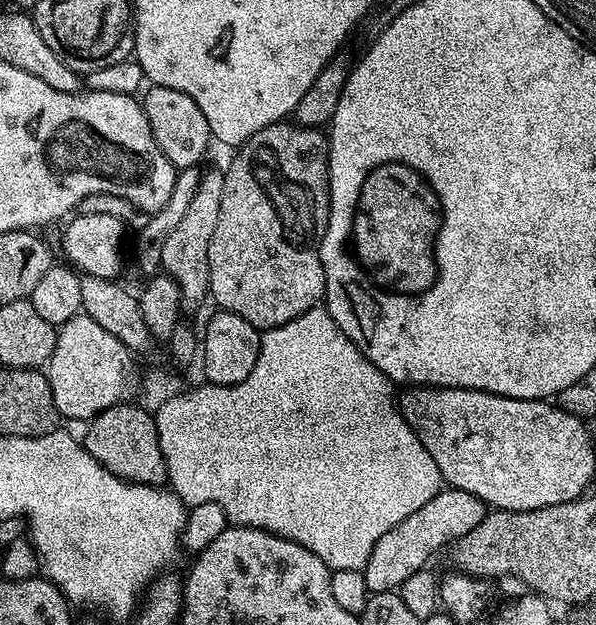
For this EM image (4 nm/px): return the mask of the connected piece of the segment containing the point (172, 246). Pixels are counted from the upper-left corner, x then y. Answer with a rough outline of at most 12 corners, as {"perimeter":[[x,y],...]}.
{"perimeter":[[206,170],[163,241],[160,270],[186,304],[209,295],[207,249],[224,170]]}

